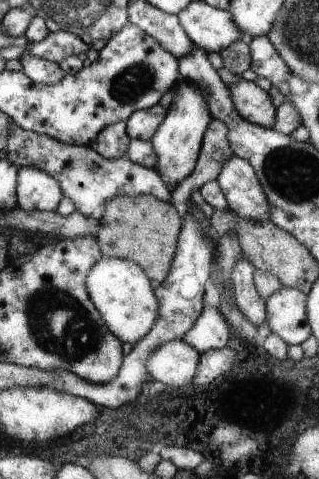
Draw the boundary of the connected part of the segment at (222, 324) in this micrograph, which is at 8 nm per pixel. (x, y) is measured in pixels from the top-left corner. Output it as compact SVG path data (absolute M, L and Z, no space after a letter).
M207 305L184 341L202 355L205 351L223 348L230 339L230 329L222 308Z

